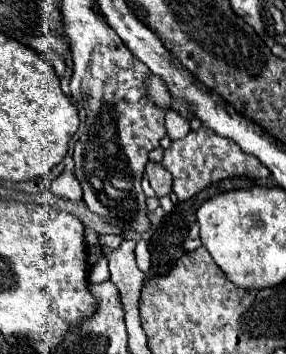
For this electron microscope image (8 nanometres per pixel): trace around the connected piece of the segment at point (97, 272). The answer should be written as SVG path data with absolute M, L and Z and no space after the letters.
M101 253L101 257L97 259L97 263L93 265L91 273L89 273L89 281L91 283L103 283L107 281L111 275L109 275L109 267L107 267L107 255Z

